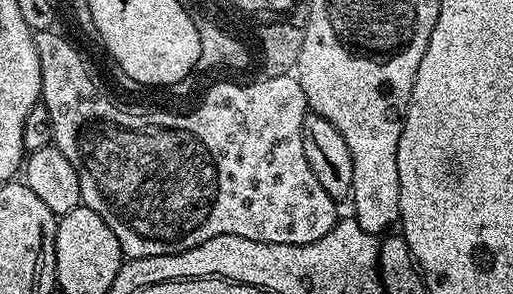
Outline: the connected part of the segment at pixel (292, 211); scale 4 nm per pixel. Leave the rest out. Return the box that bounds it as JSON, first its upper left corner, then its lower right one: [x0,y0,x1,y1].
[34,29,337,259]

